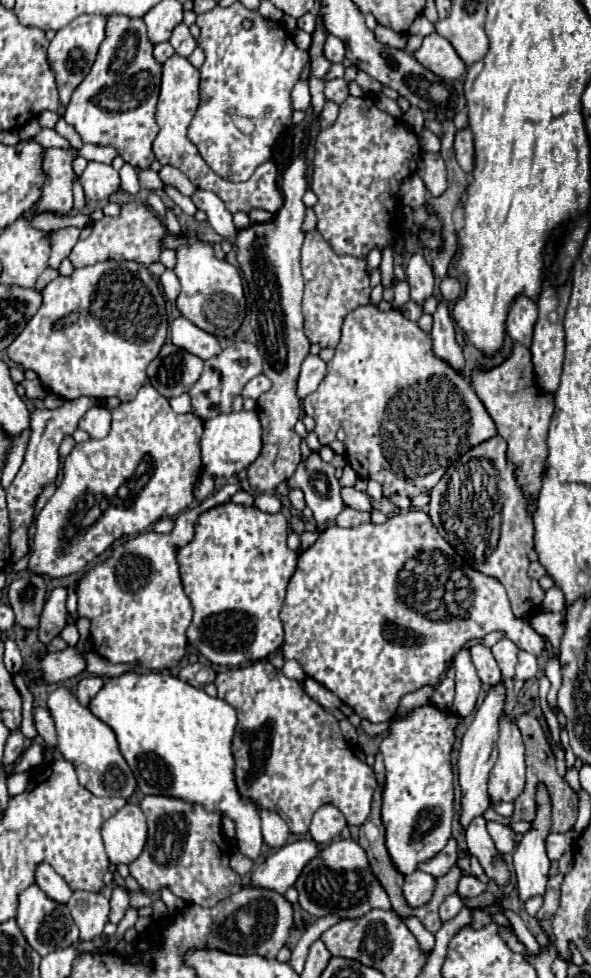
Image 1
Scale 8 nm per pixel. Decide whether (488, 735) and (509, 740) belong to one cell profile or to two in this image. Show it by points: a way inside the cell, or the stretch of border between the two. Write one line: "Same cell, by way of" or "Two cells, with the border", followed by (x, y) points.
Two cells, with the border (491, 802), (488, 794), (488, 784), (490, 772), (498, 759), (499, 723), (504, 715)

